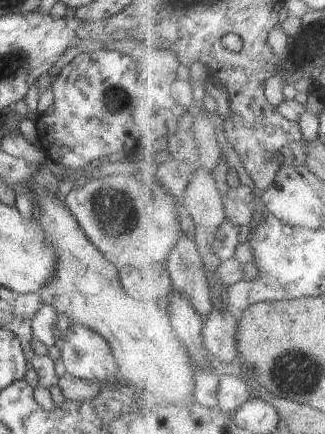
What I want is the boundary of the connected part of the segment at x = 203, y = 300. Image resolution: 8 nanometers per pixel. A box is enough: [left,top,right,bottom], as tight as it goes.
[168,233,215,319]

